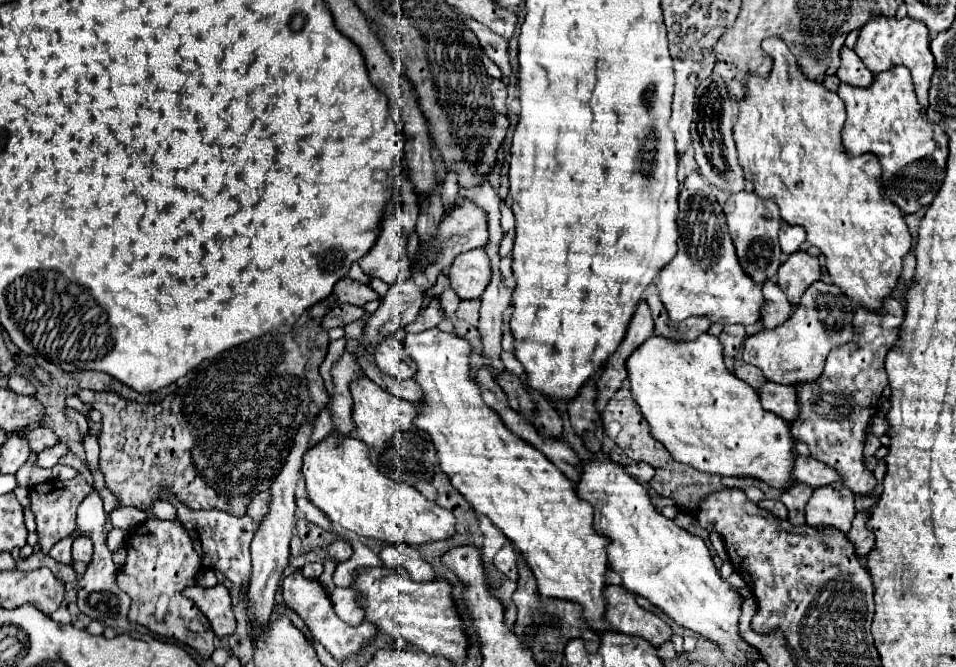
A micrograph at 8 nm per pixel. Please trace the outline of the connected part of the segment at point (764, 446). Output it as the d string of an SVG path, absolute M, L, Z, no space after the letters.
M703 333L691 343L677 343L653 335L629 357L627 379L631 395L649 423L651 435L663 443L675 461L721 477L753 477L773 489L789 489L797 481L793 475L795 441L789 425L775 413L765 411L759 393L727 371L723 363L723 347L717 337Z

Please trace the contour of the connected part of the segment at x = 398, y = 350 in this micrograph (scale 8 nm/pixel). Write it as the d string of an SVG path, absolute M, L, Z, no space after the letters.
M393 335L373 349L373 357L379 371L385 375L391 375L395 379L415 377L415 361L407 355L403 343L399 343Z

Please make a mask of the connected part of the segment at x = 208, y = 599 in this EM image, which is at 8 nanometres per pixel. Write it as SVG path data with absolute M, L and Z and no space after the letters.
M193 585L193 587L187 587L183 595L187 595L187 599L191 599L203 611L203 615L209 619L219 639L235 631L235 615L231 611L231 597L223 585L215 585L209 589Z

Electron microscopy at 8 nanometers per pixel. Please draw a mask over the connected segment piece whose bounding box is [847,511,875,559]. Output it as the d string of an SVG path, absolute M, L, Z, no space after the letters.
M859 511L855 515L853 527L847 533L847 539L851 539L851 543L855 545L855 553L859 553L859 559L863 559L875 543L875 535L867 529L867 519L869 519L869 511Z

